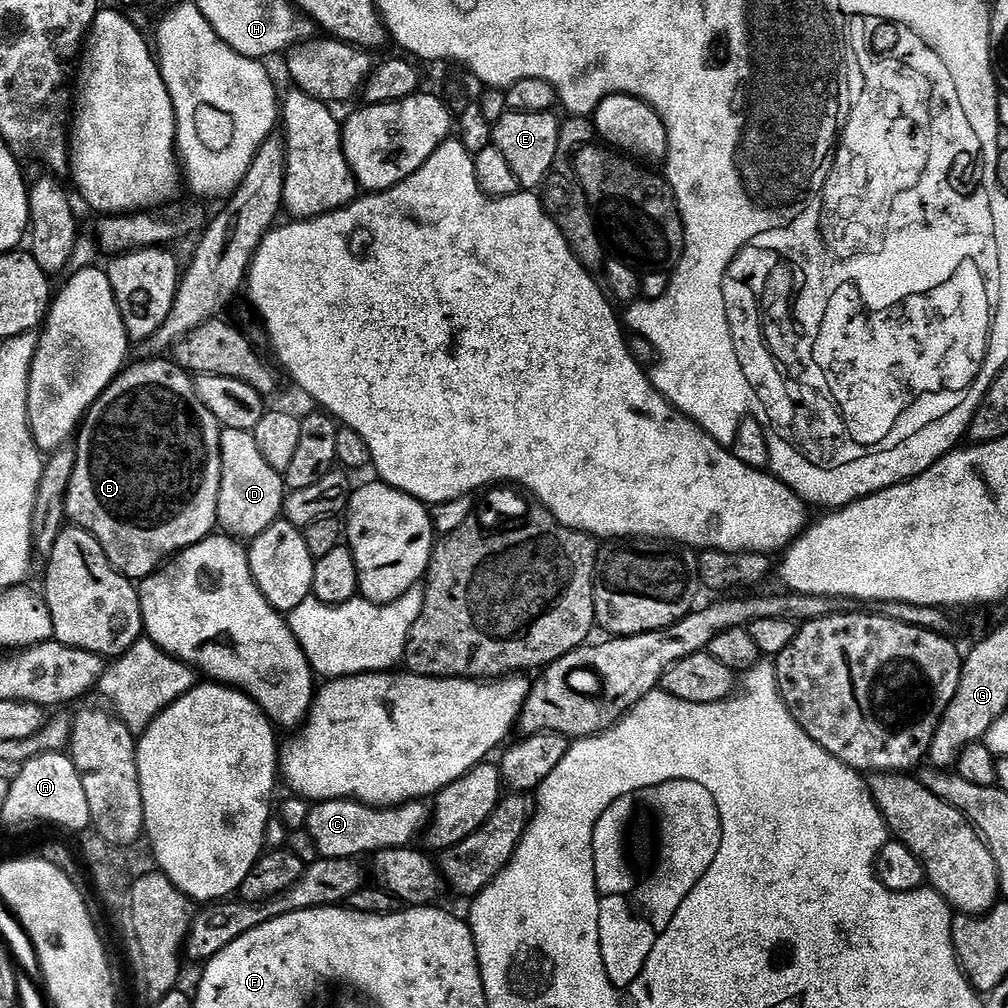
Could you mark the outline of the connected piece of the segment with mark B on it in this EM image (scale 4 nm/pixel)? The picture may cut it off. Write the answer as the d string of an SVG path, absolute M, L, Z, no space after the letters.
M171 359L144 360L141 364L129 363L120 375L112 379L112 384L106 386L103 396L98 397L88 407L88 413L80 421L80 427L74 436L74 462L73 475L70 478L68 493L66 494L67 519L73 525L86 530L102 546L106 558L123 574L127 580L142 581L169 558L181 552L183 548L194 546L208 536L213 535L217 527L218 494L220 493L220 479L222 478L222 462L220 461L220 434L222 426L202 406L202 398L198 398L196 381L189 373L181 370Z

